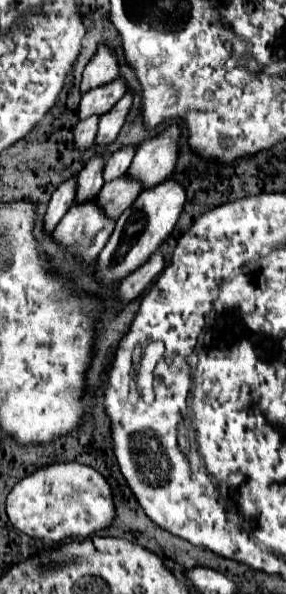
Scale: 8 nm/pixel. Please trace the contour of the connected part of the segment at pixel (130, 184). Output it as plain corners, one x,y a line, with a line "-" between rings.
122,175
110,183
104,183
102,191
98,193
98,205
112,219
118,219
122,215
122,211
134,203
140,189
142,187
138,187
138,183
134,183
134,179
126,179
126,175

